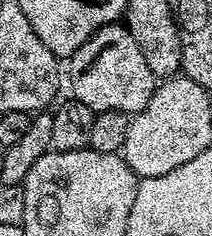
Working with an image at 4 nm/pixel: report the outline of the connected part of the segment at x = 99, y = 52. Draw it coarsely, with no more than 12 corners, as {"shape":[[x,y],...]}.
{"shape":[[120,22],[68,60],[72,98],[134,116],[159,86]]}

